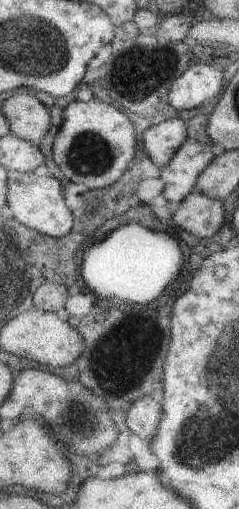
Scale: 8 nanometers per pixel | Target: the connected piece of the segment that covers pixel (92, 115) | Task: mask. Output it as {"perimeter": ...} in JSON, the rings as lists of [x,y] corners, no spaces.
{"perimeter":[[[91,98],[88,102],[75,101],[70,103],[65,111],[62,113],[62,126],[59,130],[59,133],[55,136],[54,139],[54,160],[57,162],[57,165],[63,170],[63,173],[66,175],[67,179],[71,182],[83,183],[89,190],[98,190],[99,188],[106,188],[113,186],[115,183],[119,182],[120,179],[127,173],[128,169],[133,160],[135,160],[137,153],[137,137],[135,137],[135,127],[133,123],[125,113],[123,113],[117,107],[113,105],[103,103],[99,99]]]}

